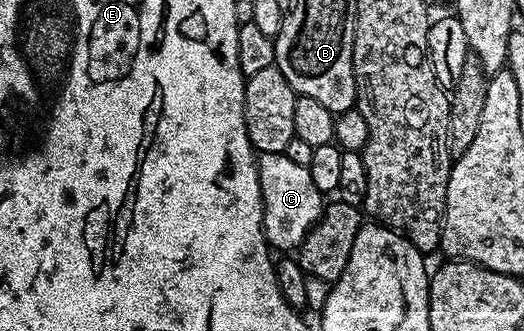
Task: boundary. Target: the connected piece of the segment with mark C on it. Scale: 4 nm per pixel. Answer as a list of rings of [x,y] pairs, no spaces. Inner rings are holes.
[[[284,152],[259,153],[256,157],[256,169],[258,186],[262,192],[262,226],[269,249],[276,251],[277,248],[280,254],[291,253],[299,249],[306,234],[310,234],[310,230],[324,212],[325,193],[320,192],[318,186],[314,186],[310,170],[306,166],[296,165],[291,158],[286,158]]]

